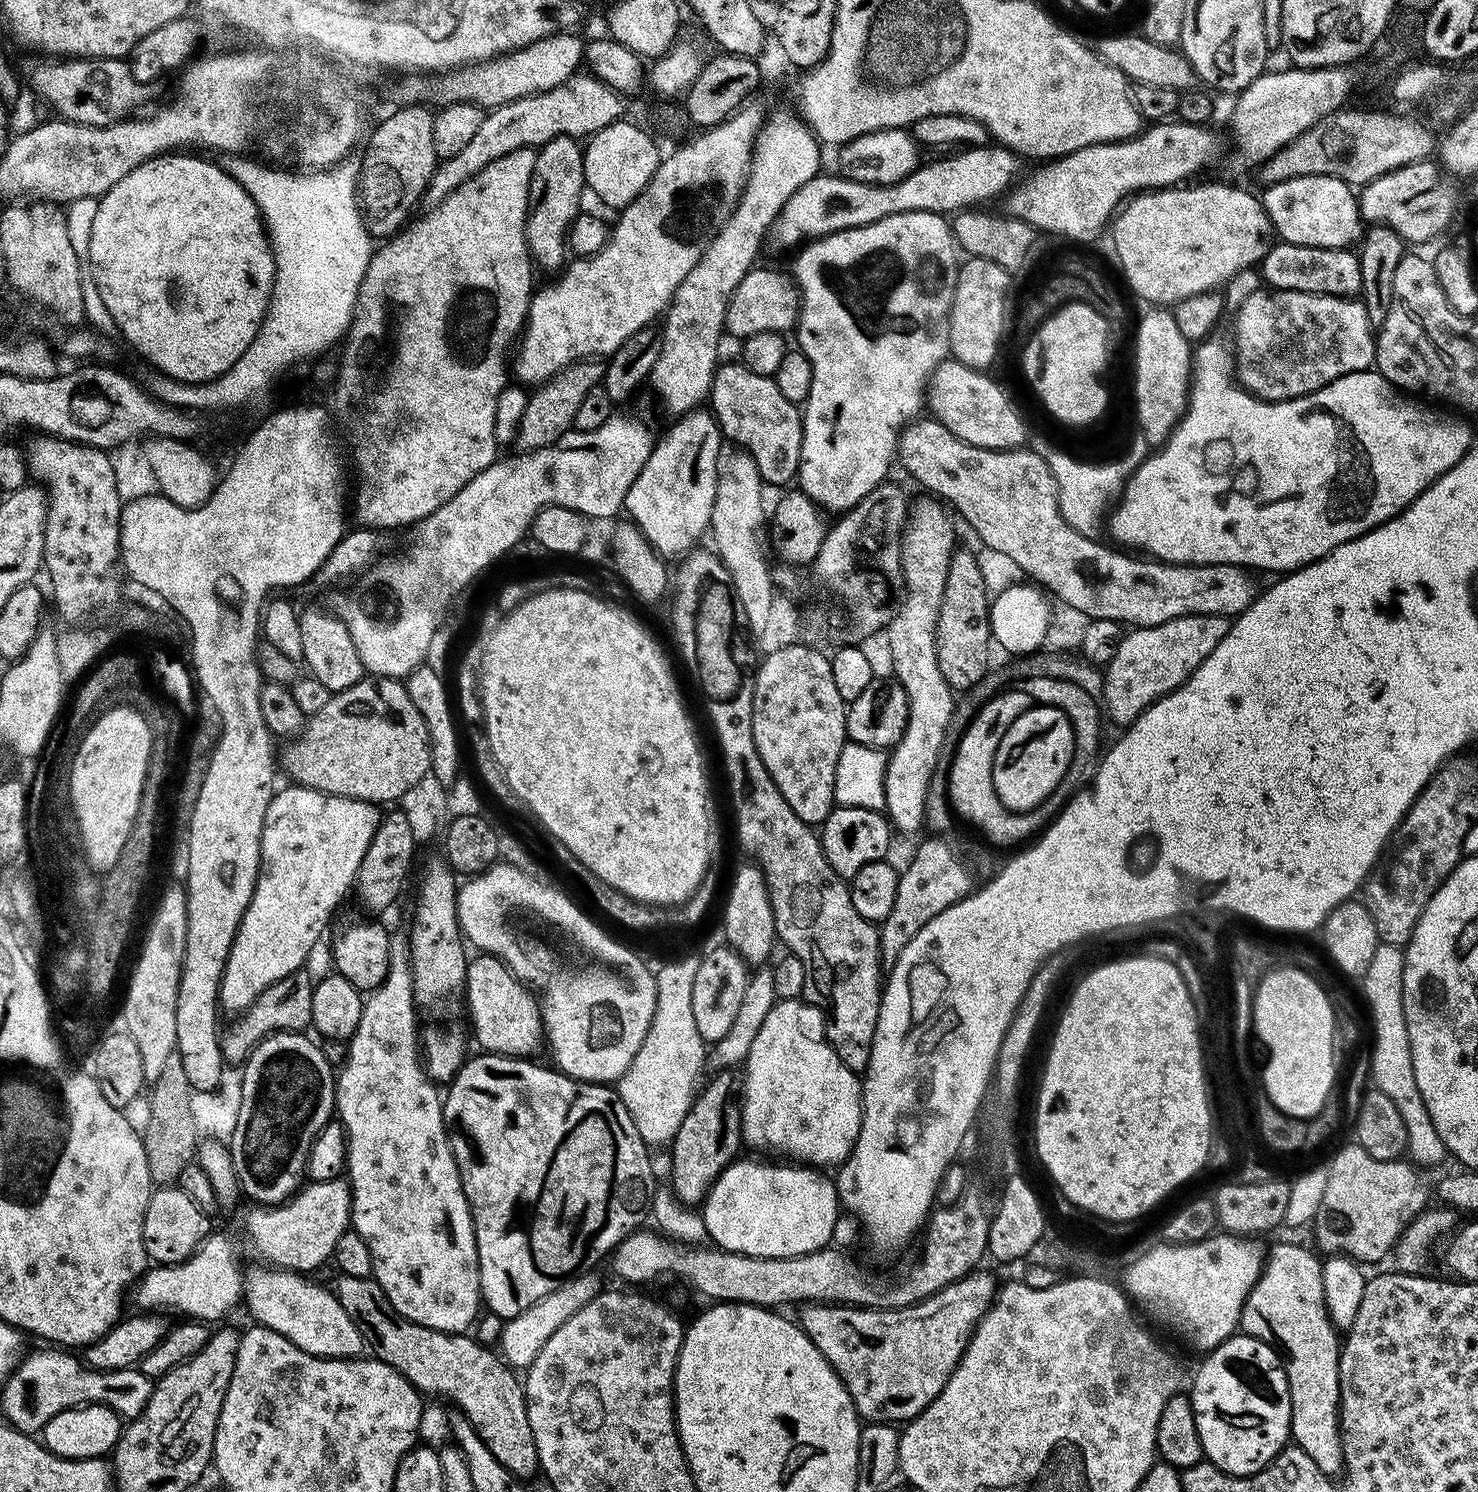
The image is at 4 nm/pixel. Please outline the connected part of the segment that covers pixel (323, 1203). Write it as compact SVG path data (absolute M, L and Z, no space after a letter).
M337 1178L320 1183L312 1182L308 1186L308 1189L305 1187L297 1191L291 1200L286 1200L279 1206L253 1207L253 1212L244 1220L244 1228L248 1231L248 1240L252 1243L253 1250L264 1259L261 1261L277 1269L312 1274L315 1268L320 1268L332 1260L332 1251L338 1238L342 1238L342 1234L349 1231L352 1219L352 1189L349 1181Z

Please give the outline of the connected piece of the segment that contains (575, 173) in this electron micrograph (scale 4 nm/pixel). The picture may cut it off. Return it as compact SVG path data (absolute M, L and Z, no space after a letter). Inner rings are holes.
M573 136L551 139L537 151L534 174L531 176L529 215L524 228L529 253L535 263L546 270L559 271L565 267L569 253L569 234L581 213L582 194L586 192L584 150Z

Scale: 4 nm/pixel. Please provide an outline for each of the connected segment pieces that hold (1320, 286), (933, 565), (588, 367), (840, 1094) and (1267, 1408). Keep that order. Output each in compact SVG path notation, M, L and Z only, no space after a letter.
M1301 244L1273 245L1262 261L1262 280L1269 289L1356 298L1363 286L1359 255L1348 248L1315 248Z
M924 499L928 500L920 500L917 504L915 501L907 516L907 527L900 545L904 588L898 600L897 613L887 626L894 656L894 676L906 690L908 699L906 730L896 747L891 749L890 755L900 756L900 772L929 772L932 776L938 762L938 750L942 750L942 738L950 722L950 714L958 706L957 701L952 701L954 689L944 677L944 669L938 666L935 650L939 607L951 558L958 549L958 543L957 521L953 513L939 499Z
M577 362L566 366L560 372L555 372L550 379L545 380L543 384L535 389L536 392L528 396L525 409L522 412L520 425L516 430L514 439L515 446L520 452L534 452L537 448L548 448L561 440L567 432L573 431L576 420L576 415L580 412L580 407L584 404L584 399L591 394L592 391L597 391L598 385L604 379L604 364L600 362Z
M781 999L766 1014L766 1022L762 1022L762 1030L758 1030L758 1038L754 1038L754 1046L750 1046L750 1054L746 1061L746 1069L742 1076L742 1103L740 1106L740 1130L742 1140L745 1145L752 1148L765 1148L768 1152L781 1152L781 1157L787 1158L792 1162L799 1162L805 1166L825 1166L824 1164L833 1164L839 1166L848 1159L848 1156L854 1150L856 1139L862 1126L864 1117L863 1085L861 1077L849 1070L838 1058L838 1054L832 1049L824 1035L824 1014L815 1008L813 1004L805 1002L803 999L784 1000Z
M1235 1334L1228 1340L1224 1340L1213 1350L1205 1355L1204 1361L1200 1364L1200 1369L1196 1372L1196 1377L1192 1380L1190 1395L1194 1406L1194 1422L1198 1426L1198 1438L1202 1438L1204 1454L1209 1464L1217 1464L1223 1472L1229 1472L1231 1476L1252 1476L1256 1472L1261 1472L1278 1453L1289 1443L1292 1434L1292 1403L1290 1402L1290 1390L1288 1389L1288 1379L1284 1373L1284 1365L1280 1359L1279 1352L1264 1344L1256 1337L1245 1334Z

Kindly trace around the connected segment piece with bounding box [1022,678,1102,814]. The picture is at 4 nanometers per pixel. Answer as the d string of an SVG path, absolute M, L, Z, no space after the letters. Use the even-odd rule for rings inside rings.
M1032 678L1023 680L1023 689L1028 690L1028 695L1033 703L1050 705L1054 708L1063 710L1068 718L1070 718L1071 730L1074 731L1074 754L1071 758L1071 764L1067 768L1066 774L1062 778L1062 782L1041 804L1044 810L1048 810L1051 814L1059 813L1064 806L1066 798L1071 797L1078 789L1083 787L1082 782L1091 781L1095 775L1100 756L1100 712L1102 714L1099 703L1087 694L1080 686L1074 685L1072 682L1066 682L1064 679L1054 678Z

